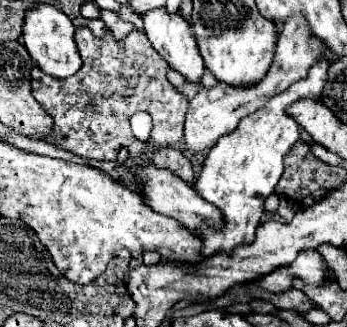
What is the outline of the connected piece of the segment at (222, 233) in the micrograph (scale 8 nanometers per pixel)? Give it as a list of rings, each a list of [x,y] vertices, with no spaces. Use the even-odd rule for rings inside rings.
[[[324,60],[314,64],[306,80],[300,80],[282,94],[270,98],[260,110],[242,118],[234,132],[224,134],[210,148],[194,188],[204,200],[212,202],[222,212],[224,226],[214,228],[202,224],[196,228],[196,236],[202,240],[200,254],[204,258],[218,252],[232,254],[236,246],[254,242],[254,232],[264,212],[264,198],[268,198],[274,192],[284,172],[284,156],[300,138],[300,126],[284,112],[284,108],[300,98],[320,98],[322,86],[326,84],[328,66],[330,62]]]

